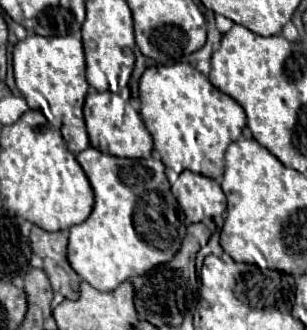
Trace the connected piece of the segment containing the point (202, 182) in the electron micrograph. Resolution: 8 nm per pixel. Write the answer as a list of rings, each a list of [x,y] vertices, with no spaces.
[[[184,170],[171,184],[171,192],[190,222],[202,222],[226,210],[226,196],[220,184],[190,170]]]

